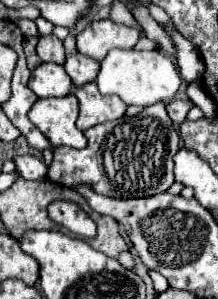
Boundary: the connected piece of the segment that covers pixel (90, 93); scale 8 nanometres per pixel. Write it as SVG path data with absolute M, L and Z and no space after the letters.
M96 82L82 86L80 90L72 90L80 102L80 116L78 128L88 130L96 124L104 124L110 120L118 120L126 114L126 104L118 96L104 96L100 94Z

